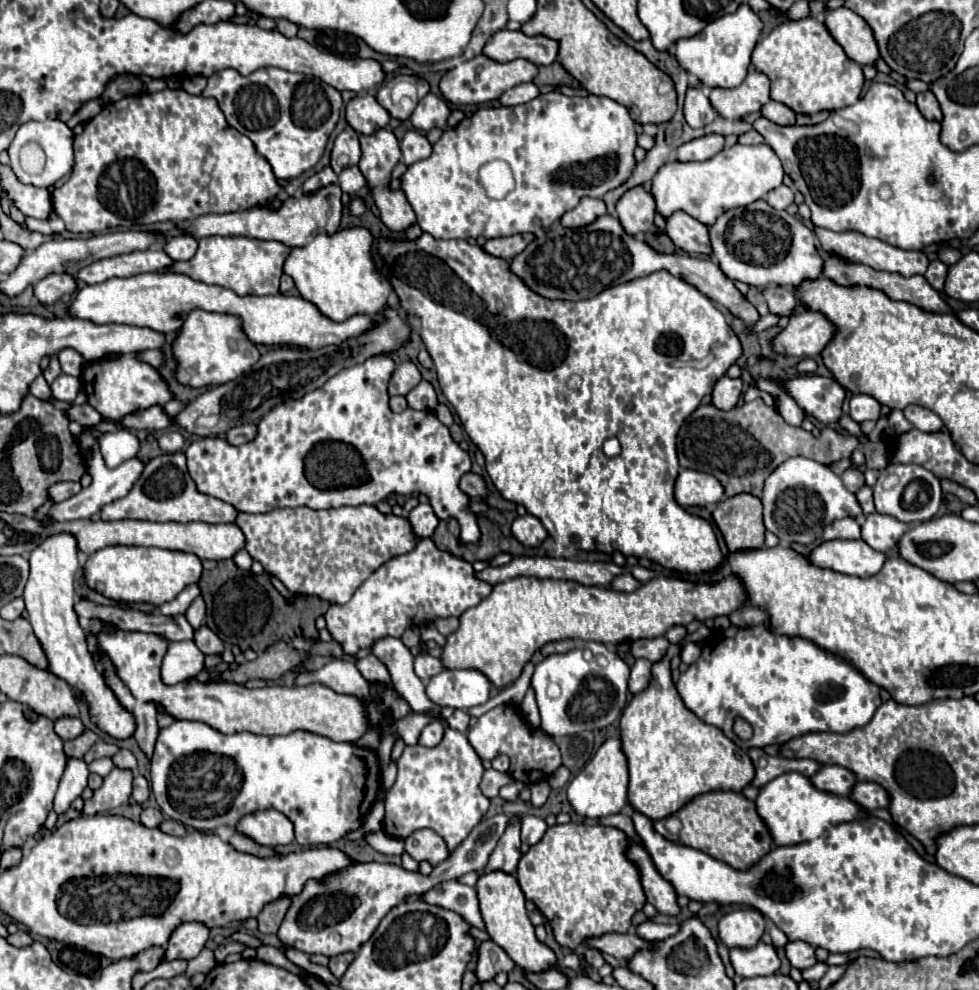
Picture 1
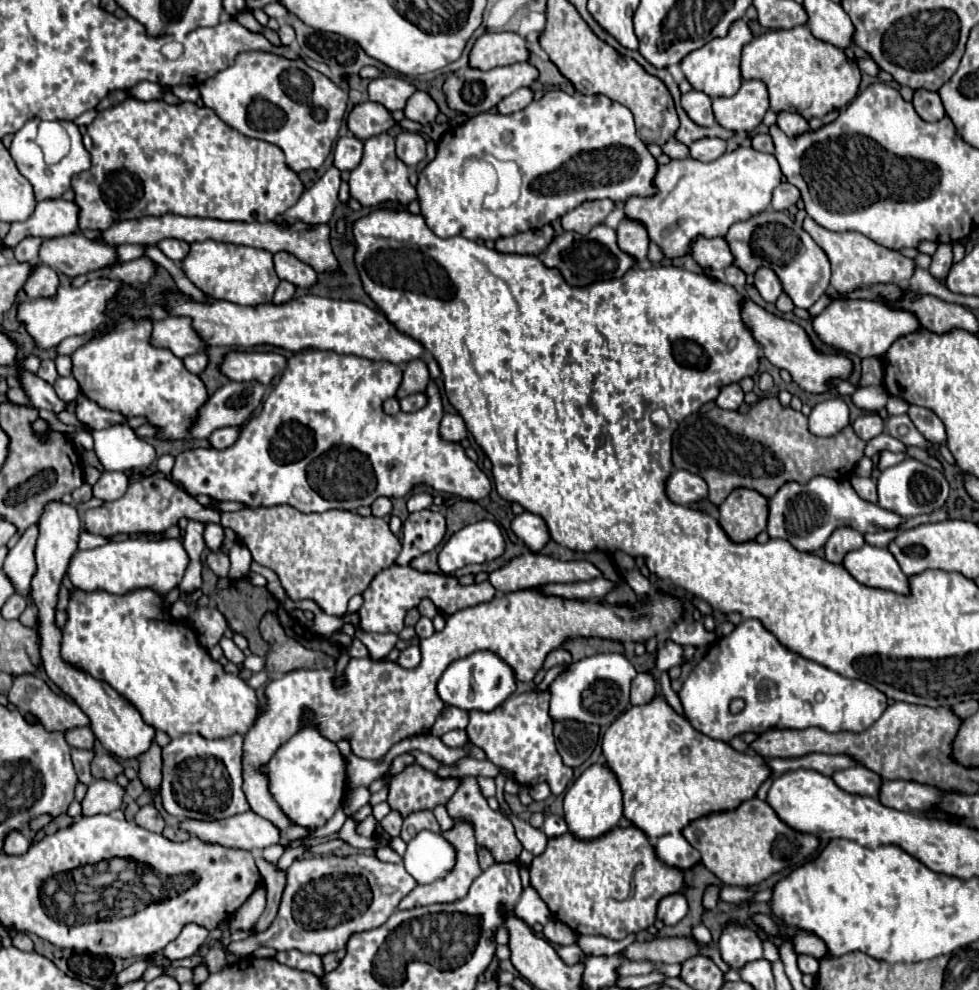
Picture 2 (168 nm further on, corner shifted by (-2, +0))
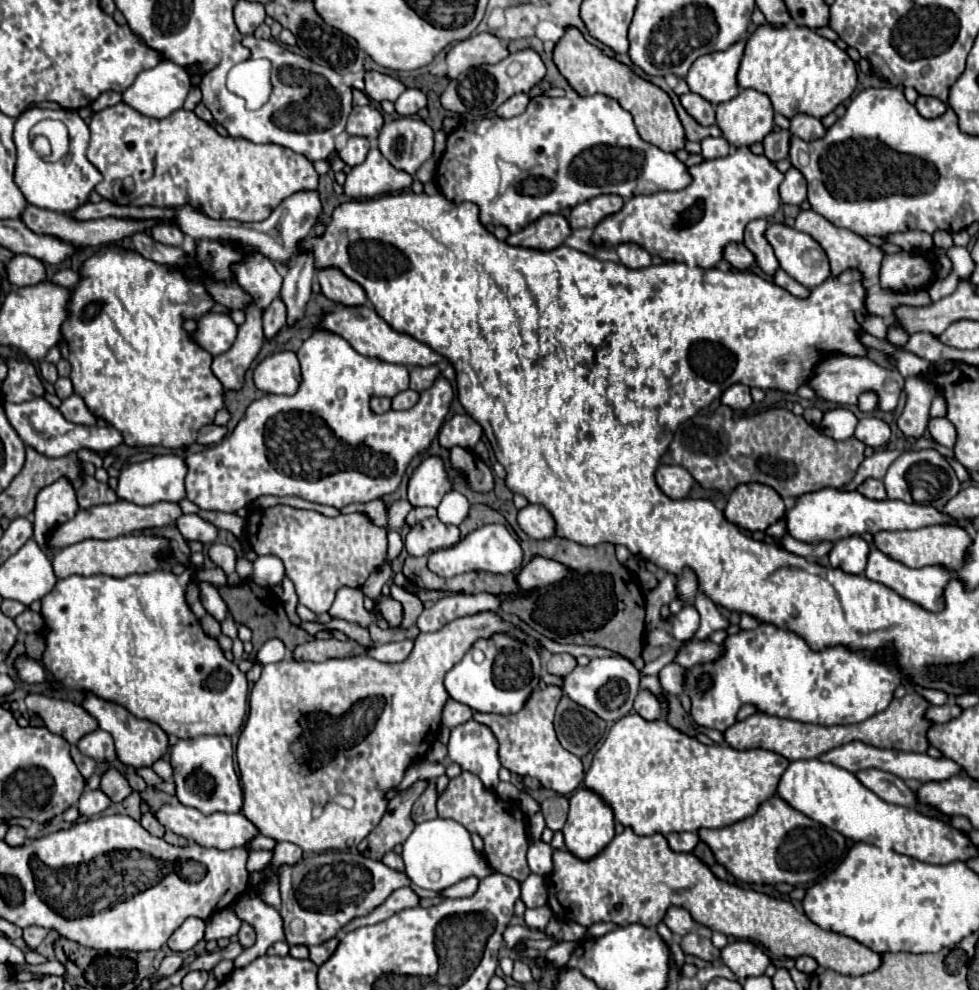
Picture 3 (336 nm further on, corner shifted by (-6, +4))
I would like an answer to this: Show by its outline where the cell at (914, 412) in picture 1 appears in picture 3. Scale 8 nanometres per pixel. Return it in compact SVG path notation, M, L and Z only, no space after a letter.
M945 417L929 419L929 433L939 445L949 447L949 449L953 449L955 441L957 441L957 431L955 431L953 423L949 419L945 419Z

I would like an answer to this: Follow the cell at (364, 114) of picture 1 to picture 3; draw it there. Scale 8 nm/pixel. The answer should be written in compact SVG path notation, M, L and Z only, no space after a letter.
M353 107L349 121L347 121L347 133L349 135L361 135L371 141L377 139L379 131L383 127L383 115L375 107Z

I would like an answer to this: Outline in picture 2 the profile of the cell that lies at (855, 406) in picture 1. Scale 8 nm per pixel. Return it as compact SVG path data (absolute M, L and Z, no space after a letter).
M863 413L853 421L853 429L863 441L877 437L883 431L883 427L885 427L885 423L877 413Z

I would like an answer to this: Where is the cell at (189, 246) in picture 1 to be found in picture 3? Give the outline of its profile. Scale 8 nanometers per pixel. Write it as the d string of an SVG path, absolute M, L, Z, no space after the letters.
M157 223L149 231L155 241L159 241L163 245L171 245L171 247L181 247L183 239L185 239L181 229L177 229L175 225L169 225L169 223Z

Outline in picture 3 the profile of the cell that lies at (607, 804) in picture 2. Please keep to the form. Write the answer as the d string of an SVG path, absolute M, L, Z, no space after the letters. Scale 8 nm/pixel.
M579 787L573 797L569 799L571 807L569 807L569 817L563 831L563 839L565 839L565 847L569 853L573 853L577 859L589 861L595 855L599 855L609 841L615 837L615 819L613 819L613 811L609 809L609 805L605 805L601 801L601 797L597 797L593 791Z

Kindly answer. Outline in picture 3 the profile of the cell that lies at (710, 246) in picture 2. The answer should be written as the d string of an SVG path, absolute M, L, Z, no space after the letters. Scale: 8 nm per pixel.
M743 243L729 245L729 249L725 249L725 259L739 271L745 271L755 263L755 255Z

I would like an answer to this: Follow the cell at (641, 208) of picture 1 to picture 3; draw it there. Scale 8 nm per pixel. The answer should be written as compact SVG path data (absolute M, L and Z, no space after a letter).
M625 243L625 245L619 245L615 251L619 255L621 265L625 265L629 269L643 269L643 267L651 265L651 255L645 253L645 249L641 249L639 245Z

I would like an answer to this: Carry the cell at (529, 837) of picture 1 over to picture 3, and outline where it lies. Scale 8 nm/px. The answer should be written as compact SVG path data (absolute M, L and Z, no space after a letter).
M543 841L531 843L531 847L527 851L527 863L529 863L531 873L537 873L541 877L549 877L553 871L553 849L551 849L551 845L547 845Z

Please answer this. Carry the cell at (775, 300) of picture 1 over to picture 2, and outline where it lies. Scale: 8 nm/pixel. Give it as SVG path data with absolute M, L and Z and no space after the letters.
M763 267L755 273L755 287L761 293L761 297L769 303L775 303L779 299L779 295L783 293L781 281L777 279L777 275L769 267Z

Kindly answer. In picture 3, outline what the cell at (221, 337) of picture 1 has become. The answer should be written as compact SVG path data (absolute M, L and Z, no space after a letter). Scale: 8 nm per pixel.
M281 351L267 357L253 371L255 385L265 393L293 395L301 383L301 369L297 355L291 351Z

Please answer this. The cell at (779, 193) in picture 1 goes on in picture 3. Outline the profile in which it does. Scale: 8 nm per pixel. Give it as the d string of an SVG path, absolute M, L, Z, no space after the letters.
M791 167L785 173L785 181L781 183L781 199L783 203L791 203L801 207L801 203L807 199L807 181L803 173L797 167Z

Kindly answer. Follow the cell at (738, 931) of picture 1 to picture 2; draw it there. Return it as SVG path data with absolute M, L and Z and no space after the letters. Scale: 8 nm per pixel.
M727 923L717 945L723 961L731 965L731 969L741 969L745 963L763 957L761 937L743 923Z

